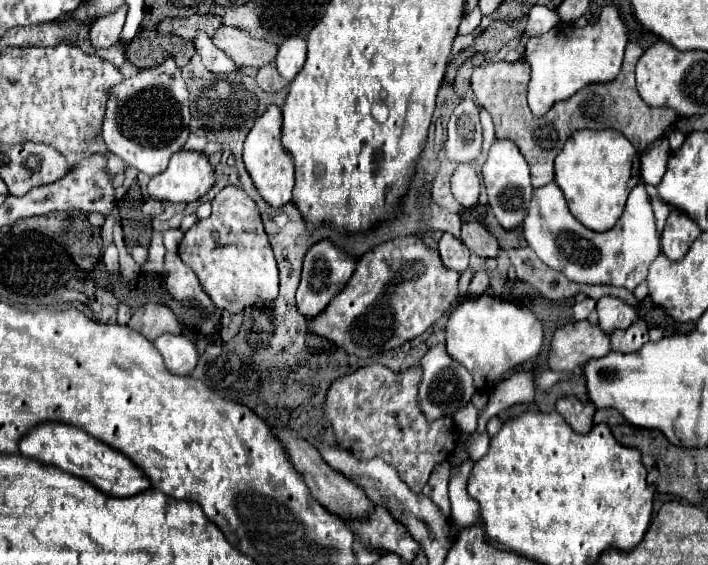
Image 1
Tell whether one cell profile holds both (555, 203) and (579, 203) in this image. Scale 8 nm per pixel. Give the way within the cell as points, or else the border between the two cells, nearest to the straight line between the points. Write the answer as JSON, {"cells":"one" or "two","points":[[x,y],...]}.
{"cells":"two","points":[[554,181],[563,191],[571,214],[583,226],[597,232],[606,232],[615,226],[623,215],[631,190],[637,184],[643,182]]}

